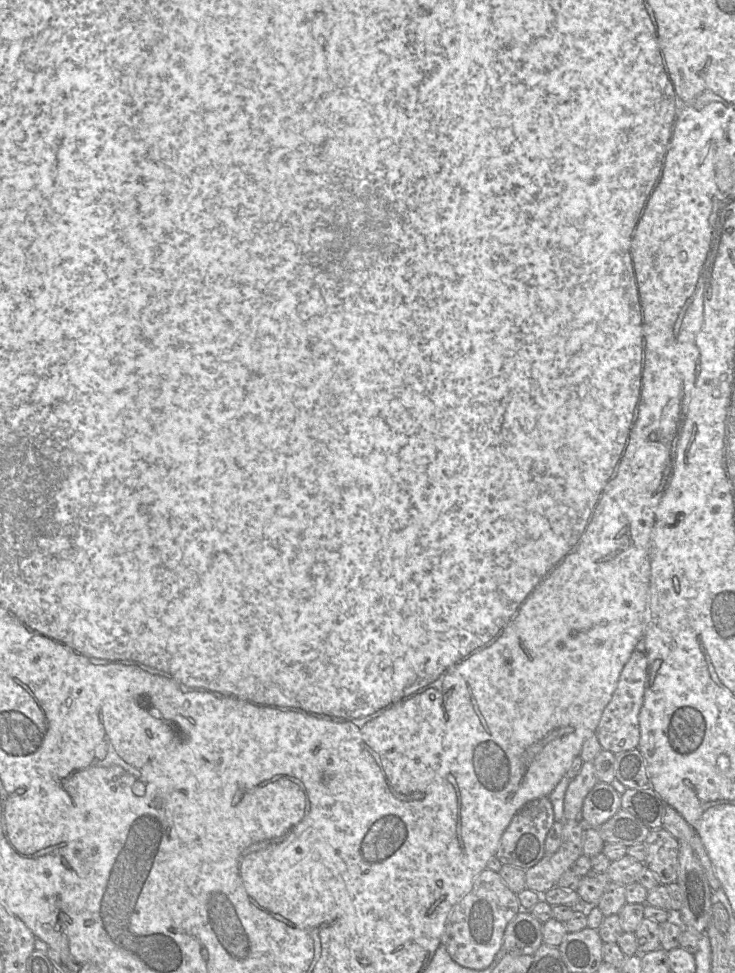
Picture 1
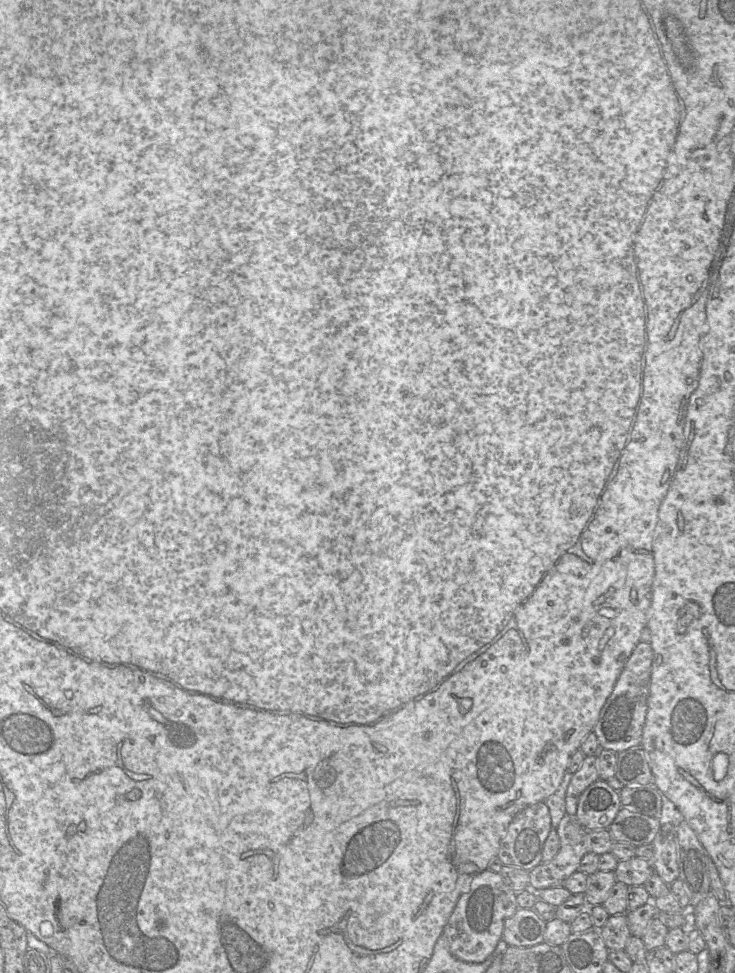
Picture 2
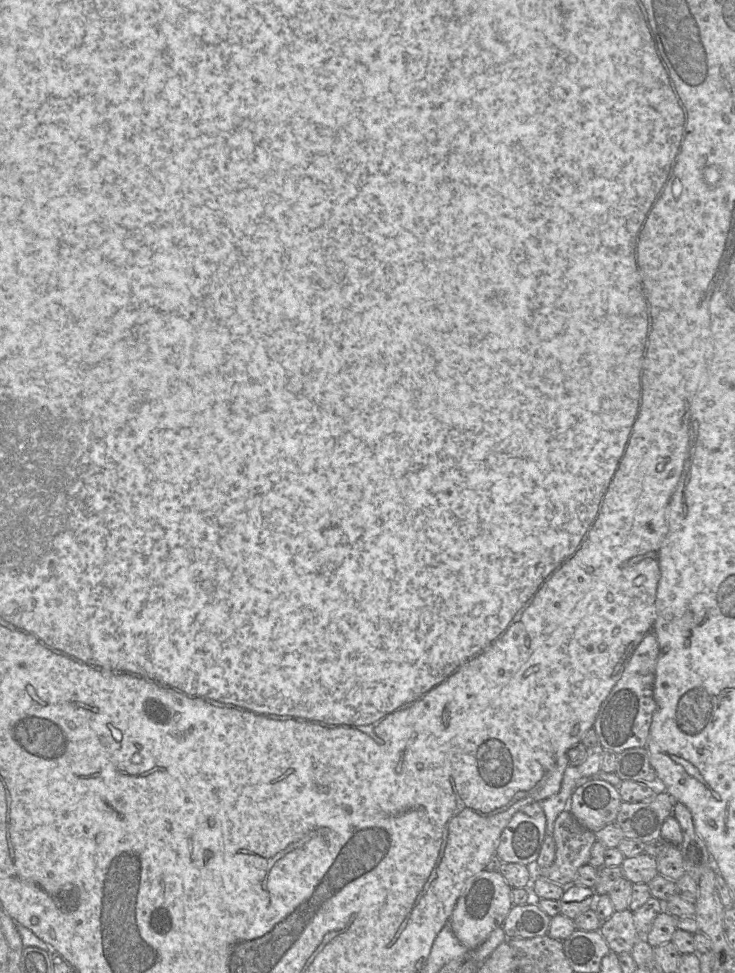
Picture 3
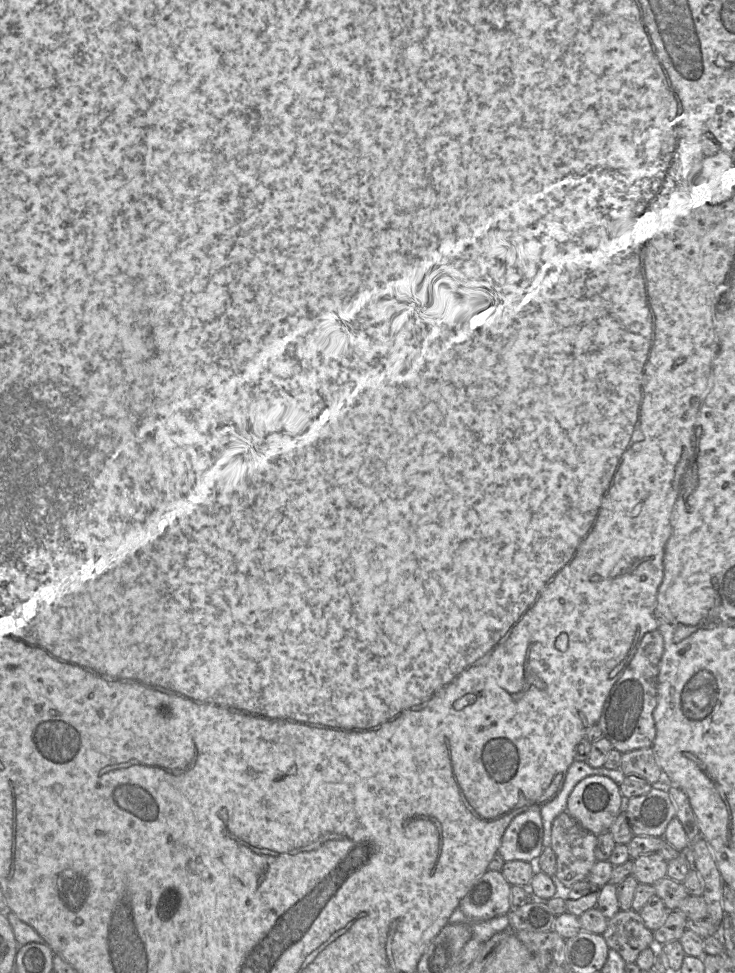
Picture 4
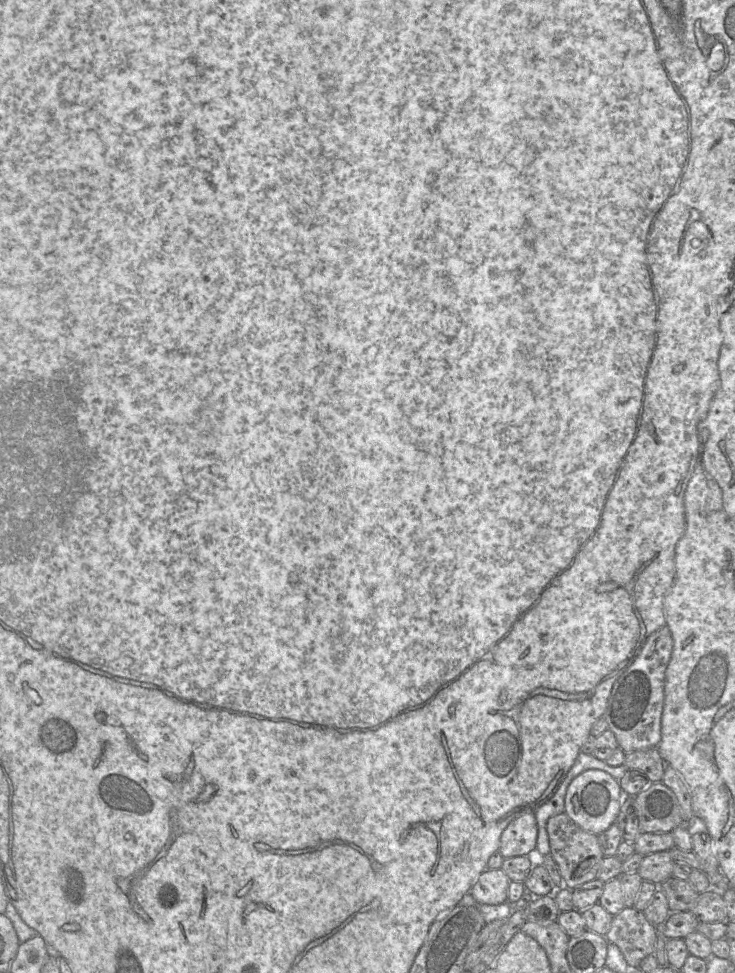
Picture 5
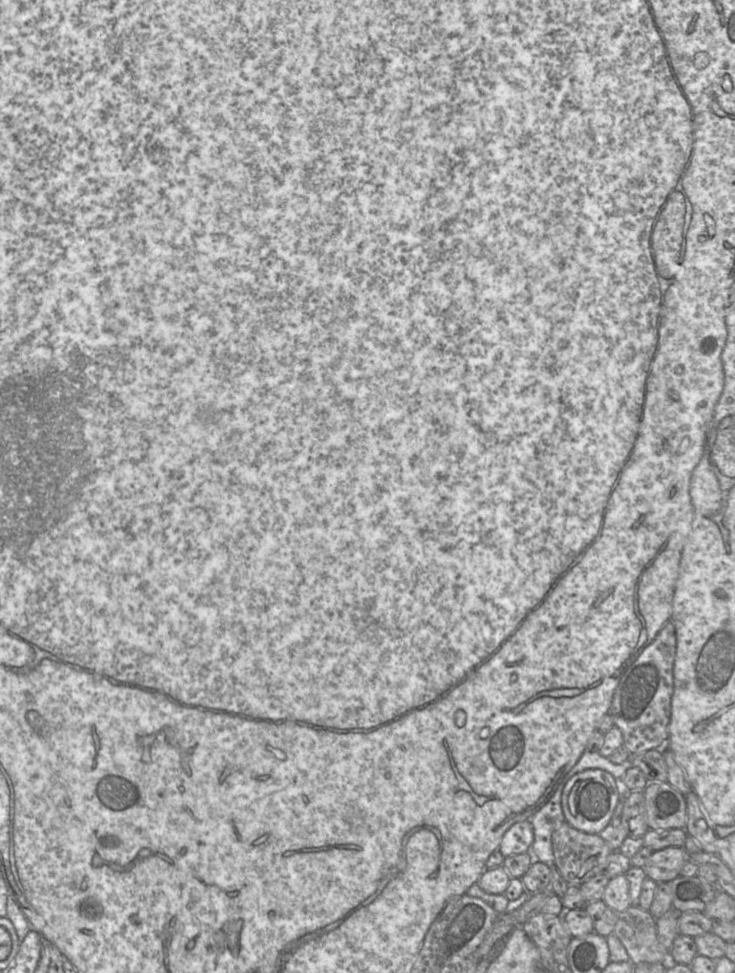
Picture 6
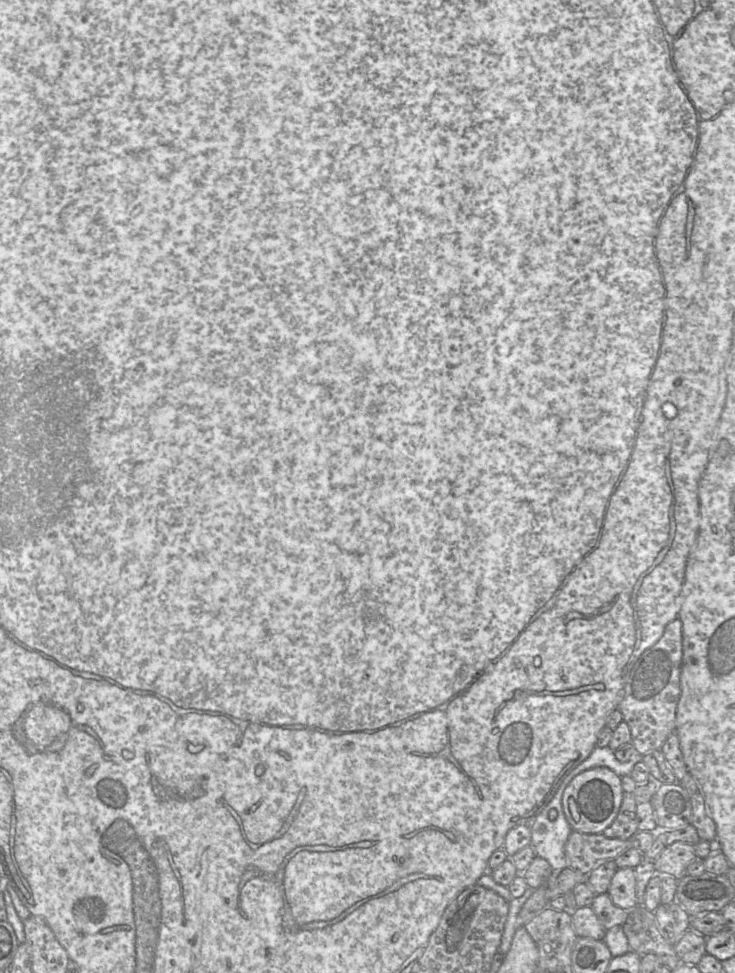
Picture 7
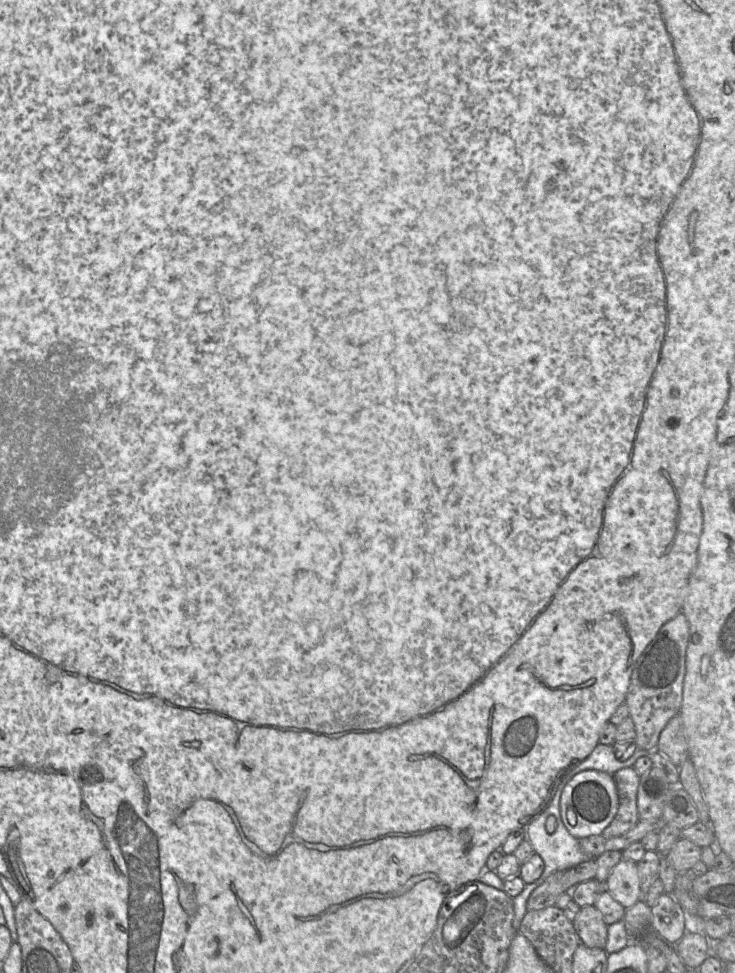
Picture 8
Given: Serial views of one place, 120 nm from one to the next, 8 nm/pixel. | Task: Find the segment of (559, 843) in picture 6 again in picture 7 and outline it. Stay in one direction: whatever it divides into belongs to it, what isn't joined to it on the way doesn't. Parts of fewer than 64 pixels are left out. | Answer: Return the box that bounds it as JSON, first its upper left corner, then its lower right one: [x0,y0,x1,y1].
[565,831,631,874]

